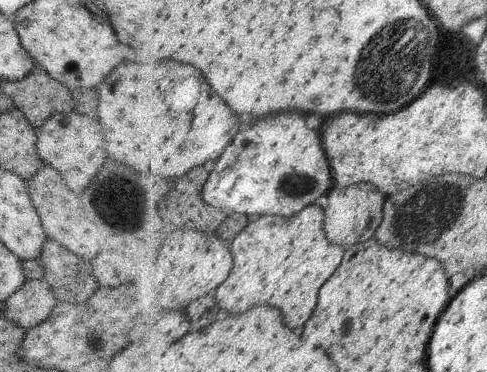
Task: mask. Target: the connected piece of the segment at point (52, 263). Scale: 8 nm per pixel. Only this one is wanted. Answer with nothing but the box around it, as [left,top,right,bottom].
[40,239,100,304]

